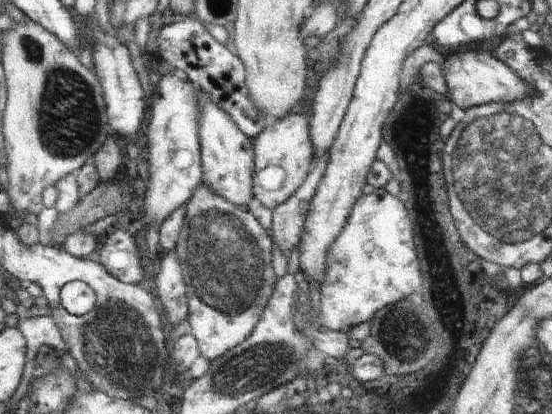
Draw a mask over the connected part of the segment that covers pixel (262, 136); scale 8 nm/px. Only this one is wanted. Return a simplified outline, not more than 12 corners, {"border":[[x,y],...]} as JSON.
{"border":[[309,117],[254,139],[254,204],[273,210],[307,178]]}

